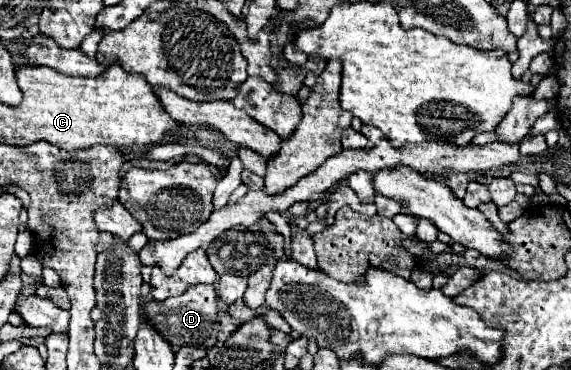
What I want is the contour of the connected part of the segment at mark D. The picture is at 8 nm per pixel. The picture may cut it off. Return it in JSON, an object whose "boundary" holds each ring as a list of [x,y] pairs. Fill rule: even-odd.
{"boundary":[[[190,286],[184,294],[172,296],[168,300],[150,300],[142,306],[142,320],[150,324],[170,346],[214,346],[218,340],[218,304],[216,304],[216,290],[214,286]]]}

